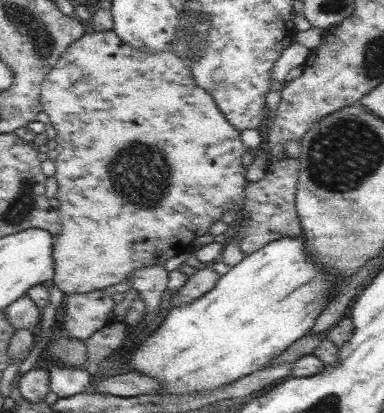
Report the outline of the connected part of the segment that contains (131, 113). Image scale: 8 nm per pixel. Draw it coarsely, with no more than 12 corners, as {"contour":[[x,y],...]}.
{"contour":[[86,33],[41,83],[62,293],[246,202],[248,148],[171,50]]}

